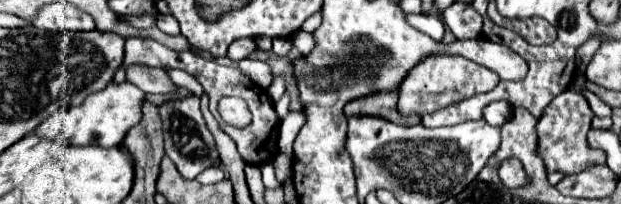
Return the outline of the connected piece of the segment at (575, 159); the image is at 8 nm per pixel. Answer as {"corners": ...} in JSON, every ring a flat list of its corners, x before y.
{"corners":[[579,75,573,85,559,93,547,109,543,109,543,115,537,123,537,135,539,135,539,155,543,157,547,171,563,171,565,175,585,171,593,165,605,165,605,155,601,151,595,151,587,143,587,131,591,129,591,119,595,113,591,111,587,99,581,95,581,89,585,87,585,75]]}

